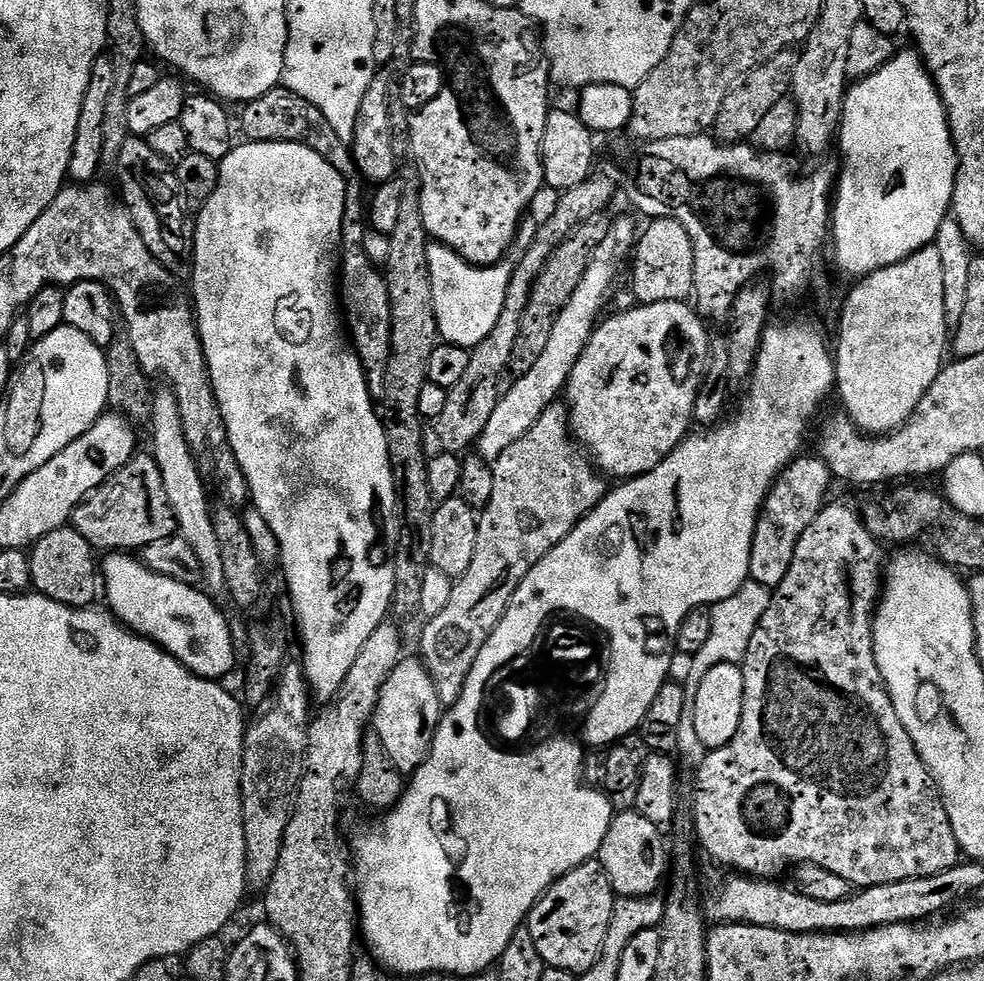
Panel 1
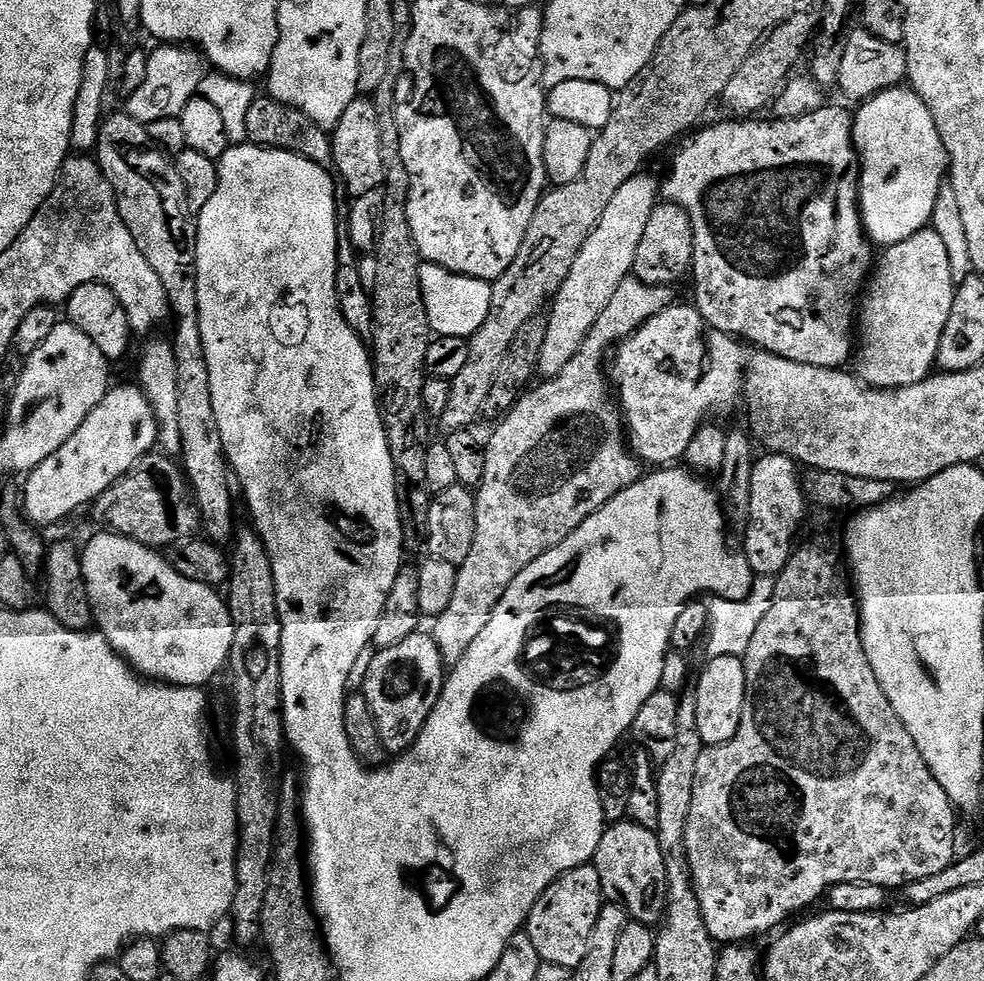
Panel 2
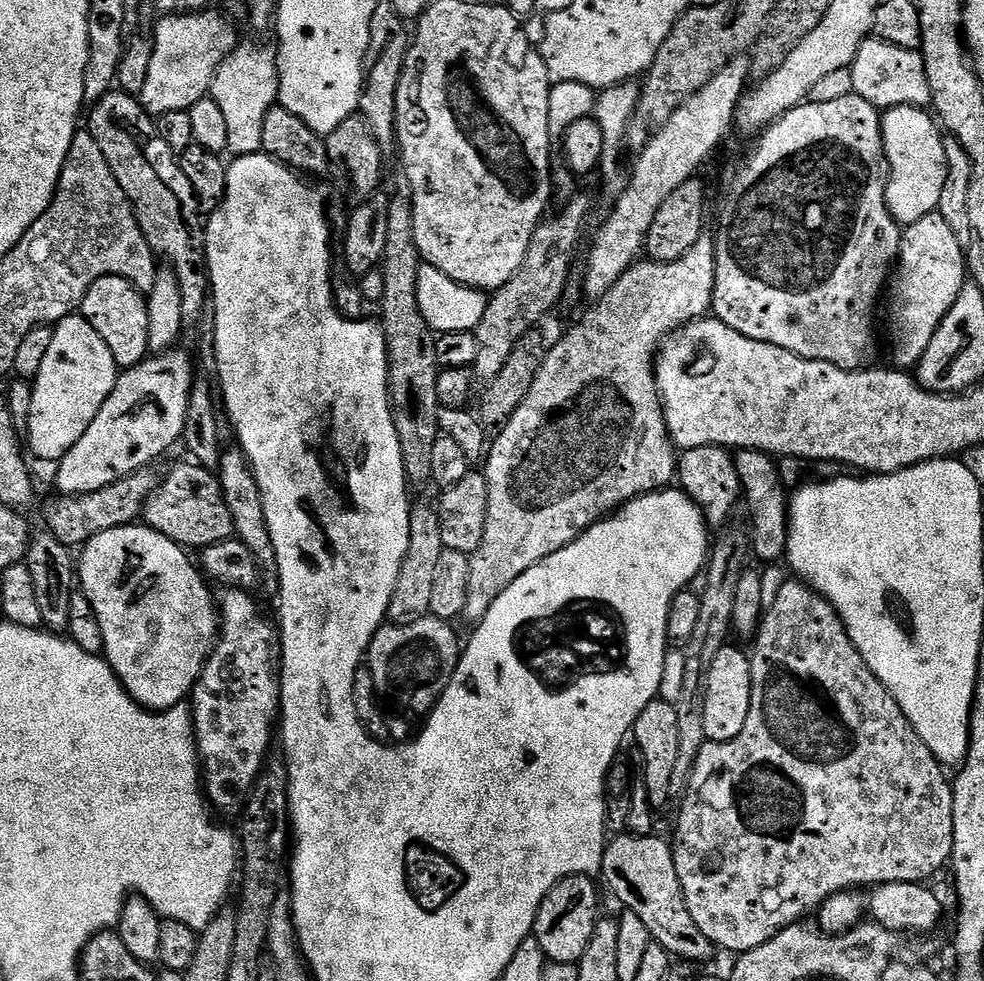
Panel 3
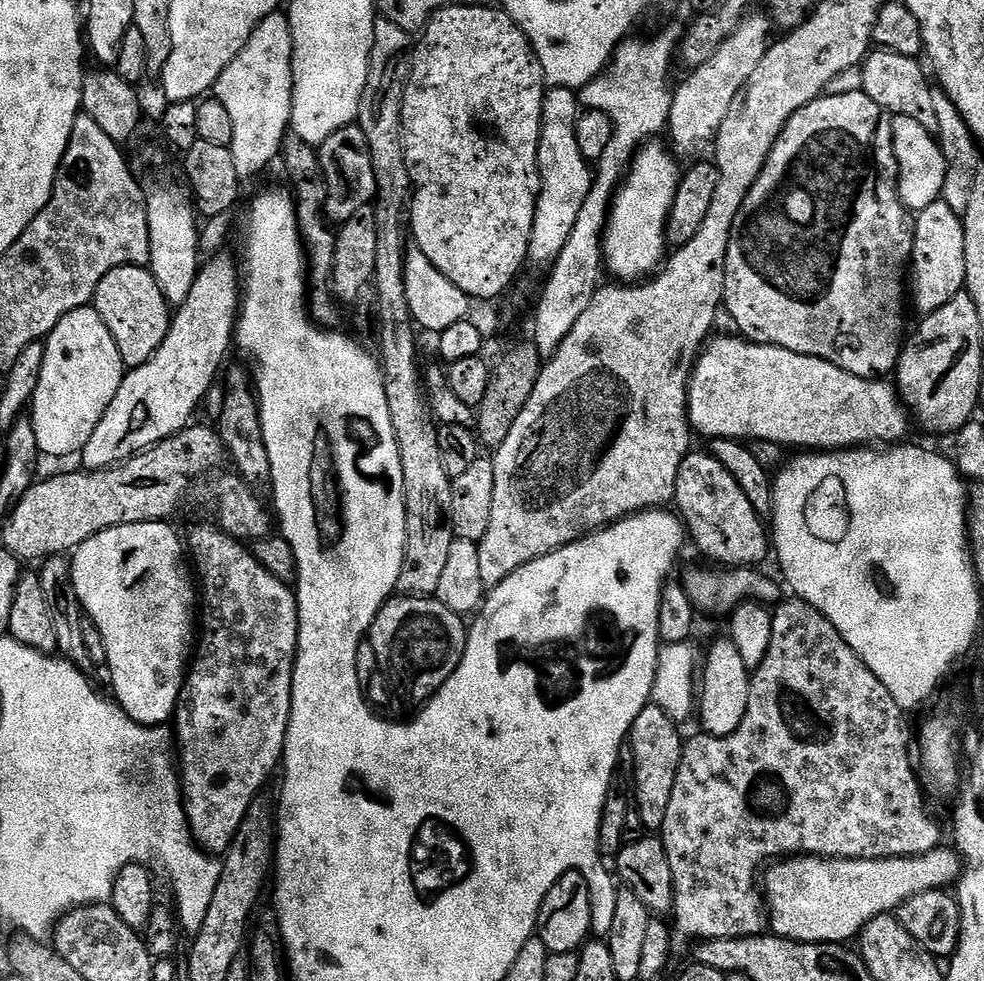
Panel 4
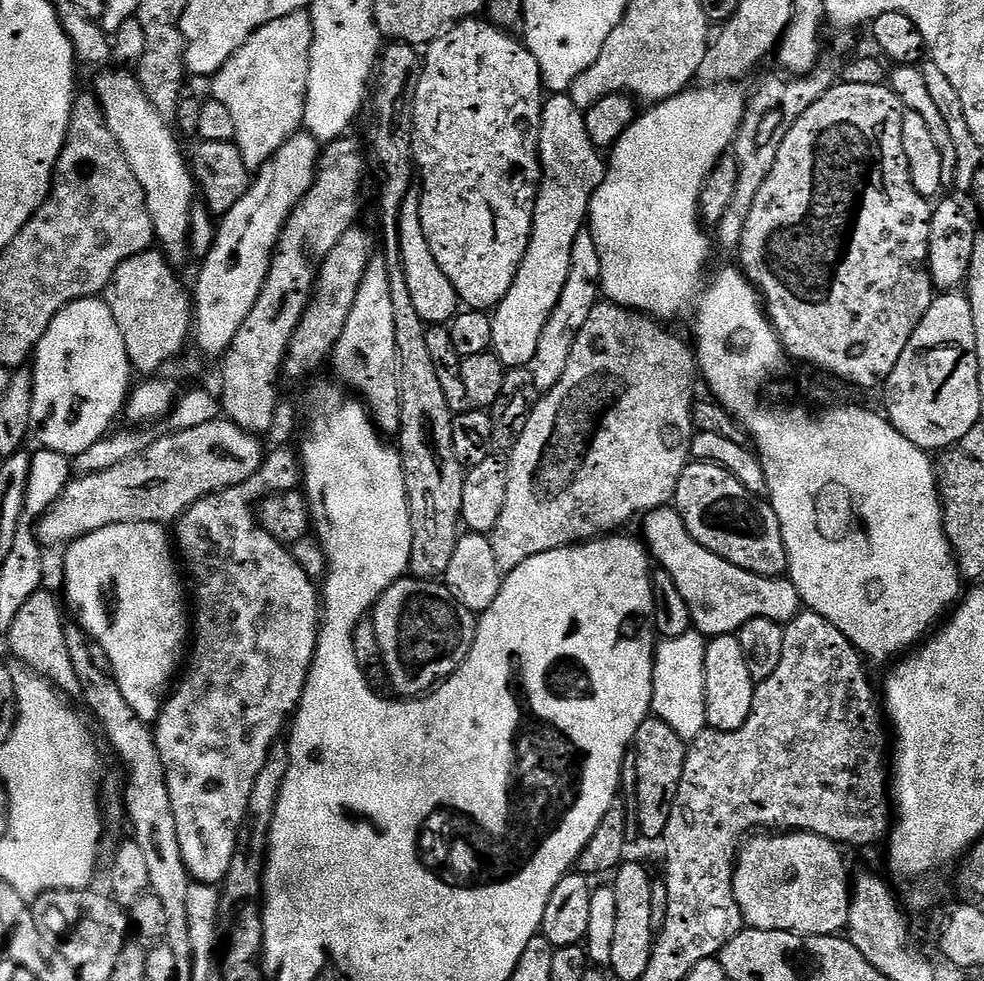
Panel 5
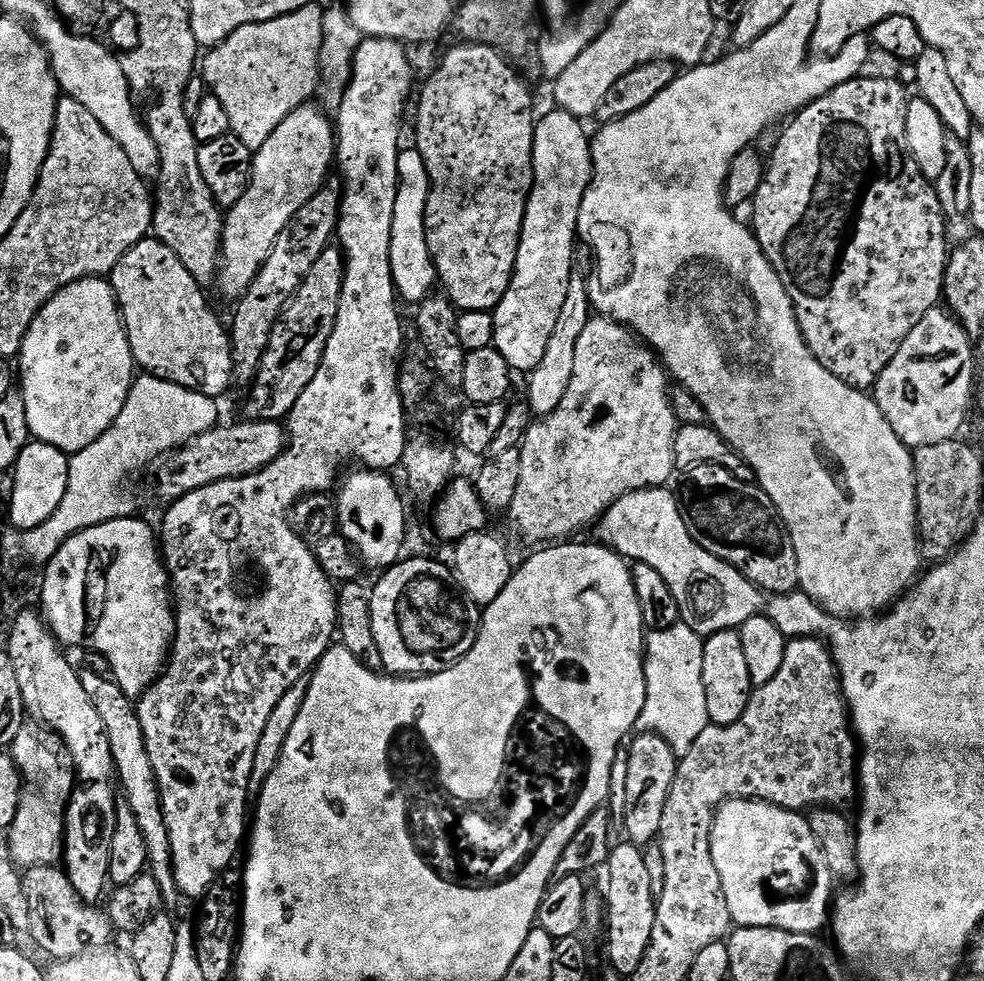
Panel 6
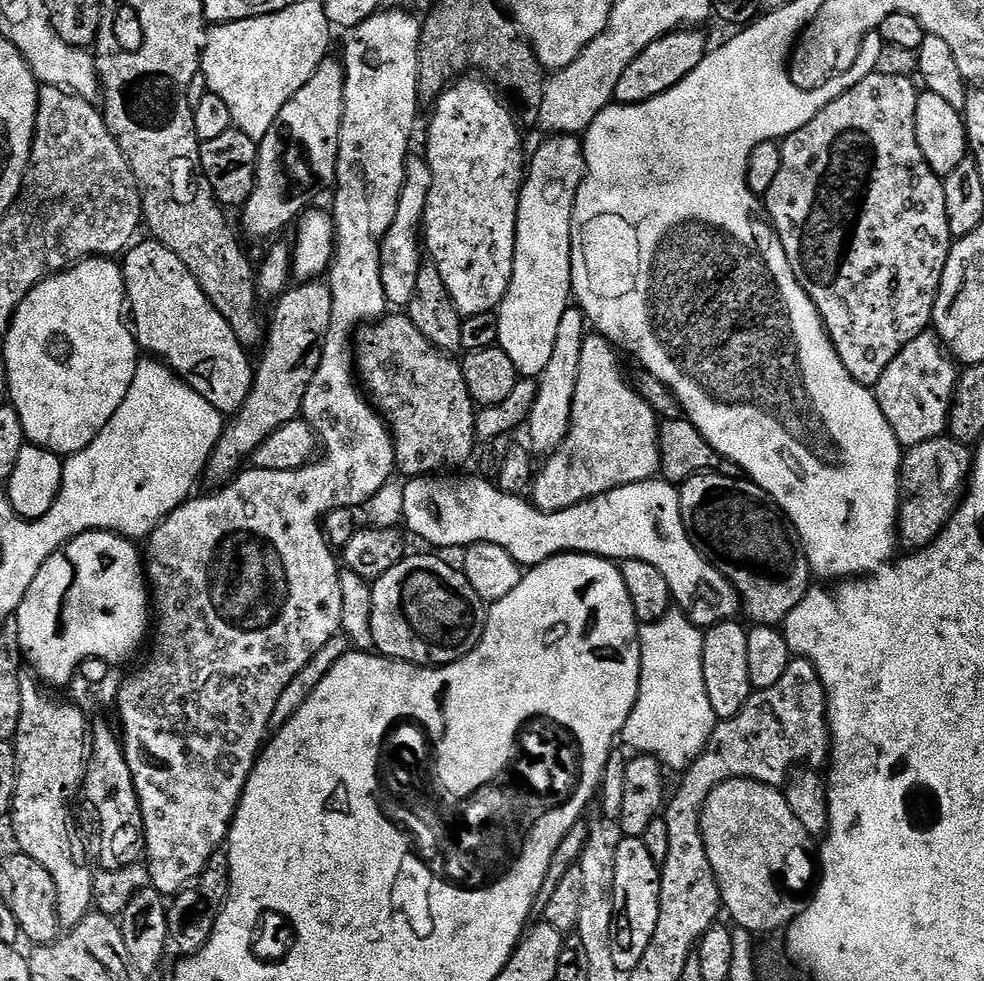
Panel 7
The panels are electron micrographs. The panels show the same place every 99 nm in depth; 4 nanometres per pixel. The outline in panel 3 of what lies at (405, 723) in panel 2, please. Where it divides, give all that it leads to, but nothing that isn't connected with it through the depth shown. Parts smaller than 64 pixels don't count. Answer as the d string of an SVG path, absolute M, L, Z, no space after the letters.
M431 614L405 624L391 622L381 624L374 638L369 642L366 653L366 666L372 672L377 693L383 699L385 696L386 699L393 700L402 711L409 712L412 716L427 717L440 701L440 695L446 690L460 661L462 640L456 637L456 632L452 627L449 621L439 620L437 616Z

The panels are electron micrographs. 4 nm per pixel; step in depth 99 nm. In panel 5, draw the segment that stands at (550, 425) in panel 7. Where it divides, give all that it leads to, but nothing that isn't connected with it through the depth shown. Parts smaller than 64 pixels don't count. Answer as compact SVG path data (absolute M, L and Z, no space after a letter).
M585 230L578 234L578 238L574 238L574 250L570 258L566 286L562 286L558 306L554 306L546 326L542 326L542 338L538 338L538 348L530 365L537 393L543 394L549 392L554 386L558 386L558 378L562 378L562 373L566 370L566 362L570 362L570 350L574 350L574 338L578 330L586 326L586 318L590 318L590 310L594 310L594 306L598 303L599 288L598 246L594 242L591 231Z

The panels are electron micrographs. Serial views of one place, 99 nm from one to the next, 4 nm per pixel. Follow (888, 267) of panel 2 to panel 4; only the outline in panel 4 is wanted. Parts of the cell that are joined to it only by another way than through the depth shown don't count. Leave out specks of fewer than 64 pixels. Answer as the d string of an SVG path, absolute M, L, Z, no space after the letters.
M944 199L933 202L915 213L916 237L910 261L910 300L916 303L920 314L927 314L946 306L950 298L965 291L966 234L962 217Z

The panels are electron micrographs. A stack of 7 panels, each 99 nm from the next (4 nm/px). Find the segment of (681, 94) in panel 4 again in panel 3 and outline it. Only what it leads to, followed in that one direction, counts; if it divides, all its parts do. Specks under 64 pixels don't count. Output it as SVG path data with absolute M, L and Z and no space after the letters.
M747 55L735 56L728 65L698 94L690 97L670 119L659 125L656 137L644 148L636 168L631 169L628 188L614 202L608 221L600 228L600 237L596 240L596 249L592 252L592 261L588 264L588 277L583 277L582 292L585 297L605 296L622 278L622 274L645 251L650 222L658 214L658 206L682 186L682 182L693 179L696 172L712 156L712 151L723 142L734 128L736 108L744 97L752 76L752 61Z

